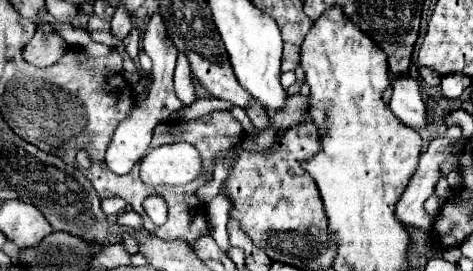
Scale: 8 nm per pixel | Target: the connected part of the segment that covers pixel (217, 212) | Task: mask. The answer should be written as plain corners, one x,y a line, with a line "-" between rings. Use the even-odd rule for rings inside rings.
218,195
208,207
206,207
206,221
208,221
208,229
212,239
218,243
218,247
222,251
230,249
230,241
228,241
228,233
226,233
226,225
228,225
228,213
230,213
232,205
224,195

